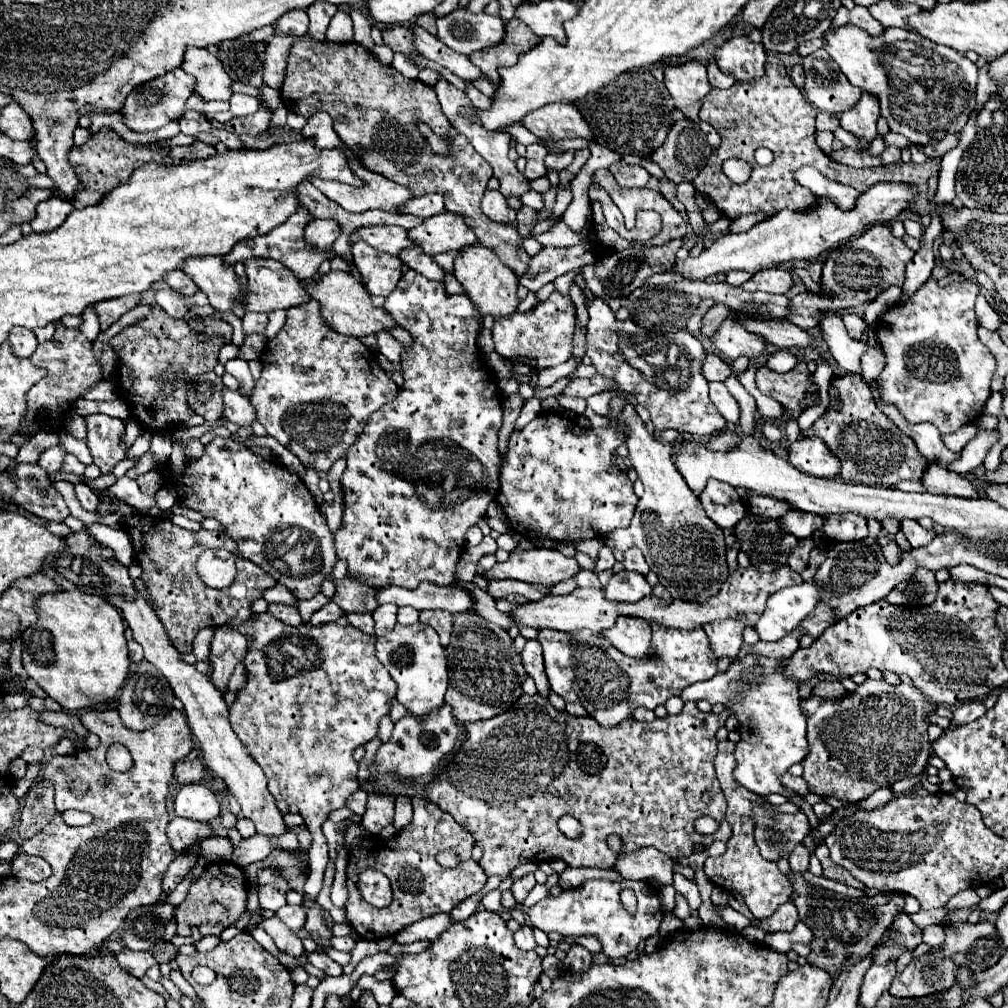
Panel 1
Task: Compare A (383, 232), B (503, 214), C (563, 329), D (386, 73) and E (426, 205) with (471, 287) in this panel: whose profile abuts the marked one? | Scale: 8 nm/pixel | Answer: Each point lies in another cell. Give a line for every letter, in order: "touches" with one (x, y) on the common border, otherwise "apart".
A: apart
B: apart
C: touches (505, 317)
D: touches (499, 258)
E: apart

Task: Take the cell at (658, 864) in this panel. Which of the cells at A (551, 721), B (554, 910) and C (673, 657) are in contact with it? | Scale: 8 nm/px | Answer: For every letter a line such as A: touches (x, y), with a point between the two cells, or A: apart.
A: touches (650, 846)
B: touches (634, 881)
C: apart

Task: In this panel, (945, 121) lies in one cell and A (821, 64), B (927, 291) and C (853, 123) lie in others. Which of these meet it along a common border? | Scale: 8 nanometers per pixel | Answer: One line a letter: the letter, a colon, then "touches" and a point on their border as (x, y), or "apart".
A: touches (840, 70)
B: apart
C: touches (876, 98)

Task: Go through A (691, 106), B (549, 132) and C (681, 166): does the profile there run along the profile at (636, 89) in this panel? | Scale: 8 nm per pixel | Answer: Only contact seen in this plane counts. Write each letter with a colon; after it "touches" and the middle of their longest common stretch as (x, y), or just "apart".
A: touches (669, 93)
B: touches (584, 120)
C: touches (665, 139)

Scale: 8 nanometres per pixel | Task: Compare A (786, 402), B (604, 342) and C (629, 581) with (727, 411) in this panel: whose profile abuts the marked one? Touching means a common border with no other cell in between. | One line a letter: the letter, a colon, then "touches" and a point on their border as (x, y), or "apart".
A: apart
B: touches (714, 404)
C: apart

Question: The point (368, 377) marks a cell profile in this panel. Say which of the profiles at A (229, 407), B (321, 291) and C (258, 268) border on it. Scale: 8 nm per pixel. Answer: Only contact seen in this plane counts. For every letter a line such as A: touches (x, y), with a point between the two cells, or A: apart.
A: touches (252, 406)
B: touches (328, 325)
C: touches (299, 304)

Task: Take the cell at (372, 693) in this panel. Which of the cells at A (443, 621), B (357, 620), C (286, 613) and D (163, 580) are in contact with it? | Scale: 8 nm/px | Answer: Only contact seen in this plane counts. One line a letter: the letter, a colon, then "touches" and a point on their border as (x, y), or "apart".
A: apart
B: touches (356, 627)
C: touches (282, 621)
D: touches (240, 622)

